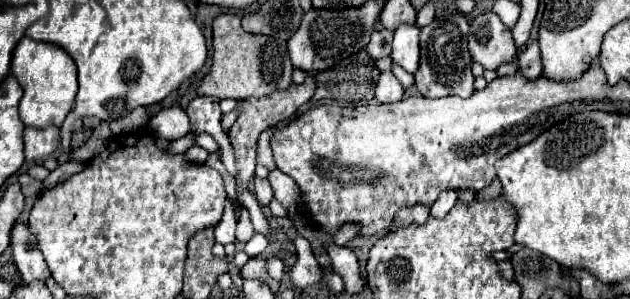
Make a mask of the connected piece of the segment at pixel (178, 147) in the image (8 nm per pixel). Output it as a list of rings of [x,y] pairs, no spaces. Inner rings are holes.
[[[188,134],[188,136],[180,138],[180,140],[170,142],[170,146],[168,146],[166,150],[168,150],[168,154],[184,154],[192,144],[194,144],[194,136],[192,136],[192,134]]]

